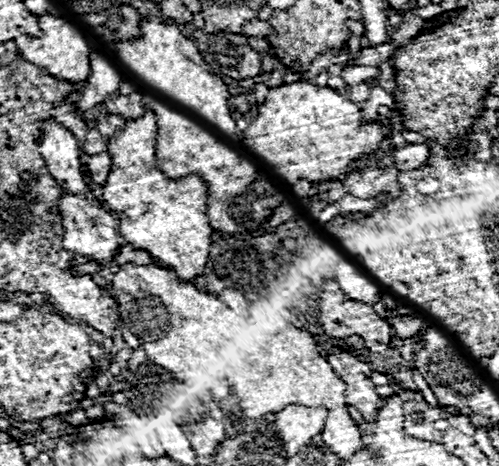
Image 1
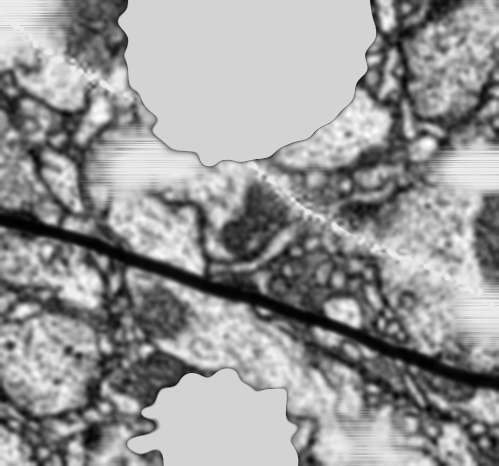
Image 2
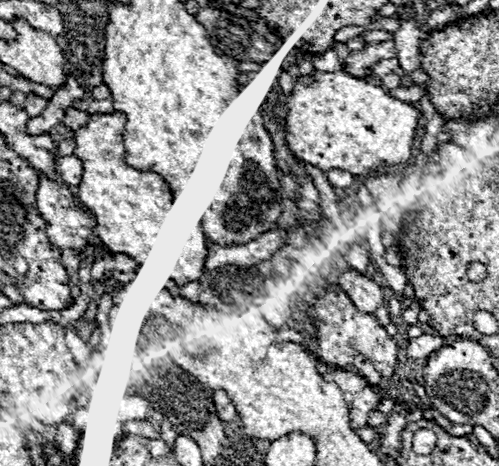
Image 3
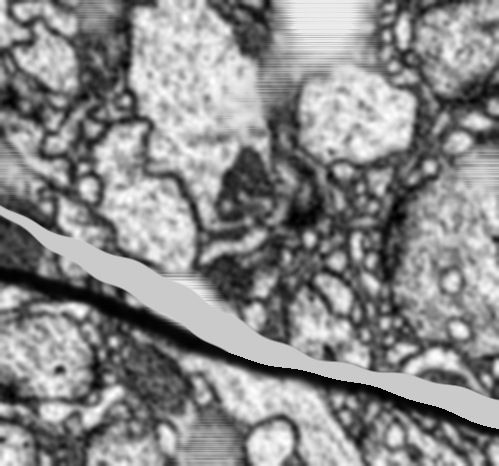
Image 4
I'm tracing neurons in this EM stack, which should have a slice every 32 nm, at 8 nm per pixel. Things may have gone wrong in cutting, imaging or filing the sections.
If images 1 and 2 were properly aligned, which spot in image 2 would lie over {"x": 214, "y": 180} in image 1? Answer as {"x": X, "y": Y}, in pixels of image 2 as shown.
{"x": 212, "y": 212}

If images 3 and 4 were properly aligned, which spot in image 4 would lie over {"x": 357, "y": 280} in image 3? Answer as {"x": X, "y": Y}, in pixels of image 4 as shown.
{"x": 332, "y": 284}

